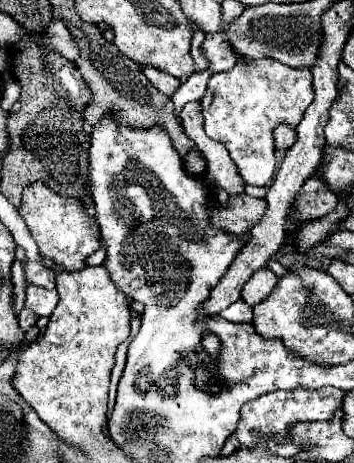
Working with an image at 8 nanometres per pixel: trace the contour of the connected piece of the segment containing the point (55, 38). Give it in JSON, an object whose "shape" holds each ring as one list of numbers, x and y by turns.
{"shape":[[54,20,52,26,48,28,48,32,44,32,42,38,44,38,50,46,54,46,54,50,60,52,66,60,70,60,70,62,78,60,80,48,76,46,76,42,74,42,74,38,72,38,72,34,70,34,70,30,66,28,64,22]]}

